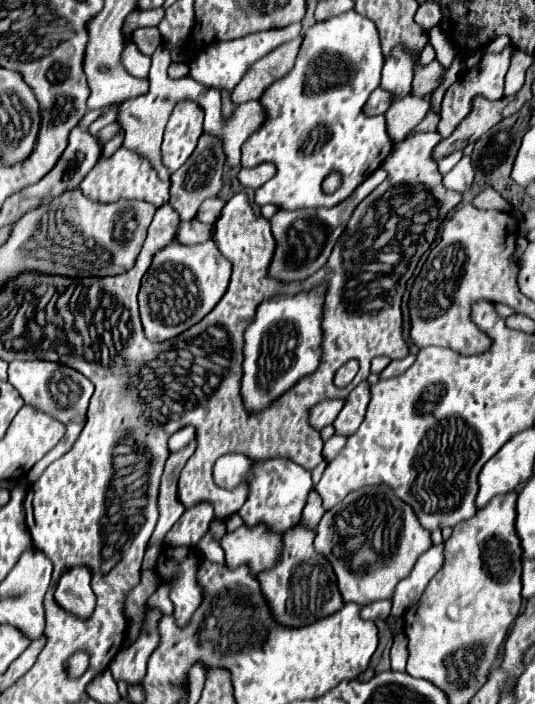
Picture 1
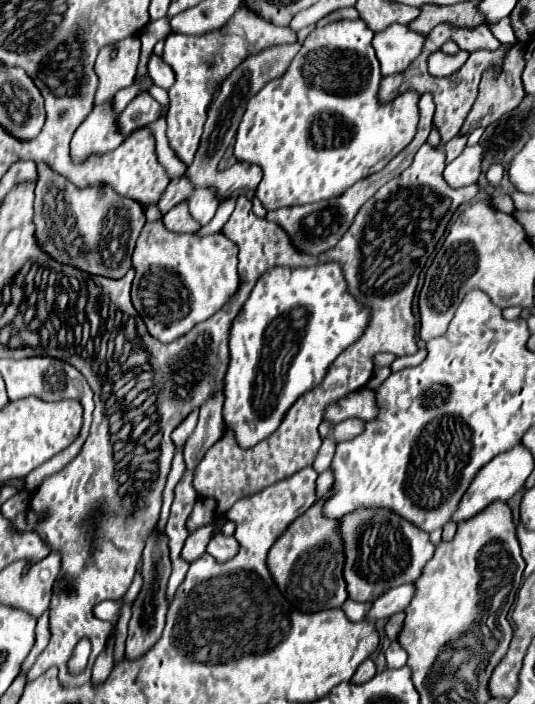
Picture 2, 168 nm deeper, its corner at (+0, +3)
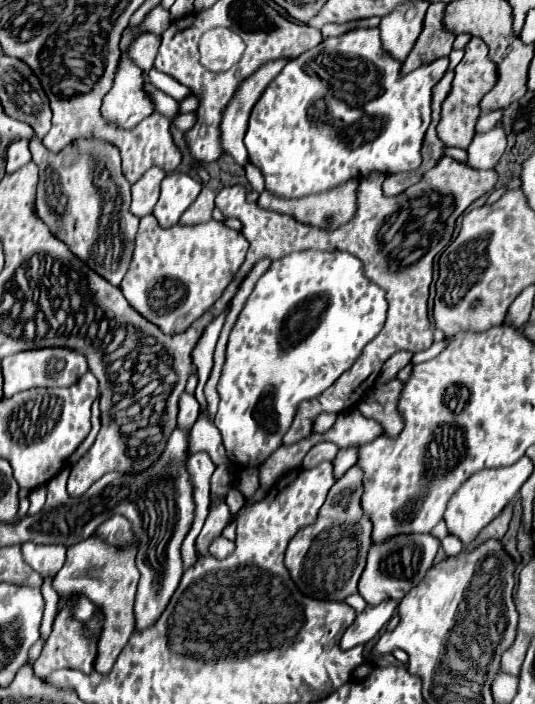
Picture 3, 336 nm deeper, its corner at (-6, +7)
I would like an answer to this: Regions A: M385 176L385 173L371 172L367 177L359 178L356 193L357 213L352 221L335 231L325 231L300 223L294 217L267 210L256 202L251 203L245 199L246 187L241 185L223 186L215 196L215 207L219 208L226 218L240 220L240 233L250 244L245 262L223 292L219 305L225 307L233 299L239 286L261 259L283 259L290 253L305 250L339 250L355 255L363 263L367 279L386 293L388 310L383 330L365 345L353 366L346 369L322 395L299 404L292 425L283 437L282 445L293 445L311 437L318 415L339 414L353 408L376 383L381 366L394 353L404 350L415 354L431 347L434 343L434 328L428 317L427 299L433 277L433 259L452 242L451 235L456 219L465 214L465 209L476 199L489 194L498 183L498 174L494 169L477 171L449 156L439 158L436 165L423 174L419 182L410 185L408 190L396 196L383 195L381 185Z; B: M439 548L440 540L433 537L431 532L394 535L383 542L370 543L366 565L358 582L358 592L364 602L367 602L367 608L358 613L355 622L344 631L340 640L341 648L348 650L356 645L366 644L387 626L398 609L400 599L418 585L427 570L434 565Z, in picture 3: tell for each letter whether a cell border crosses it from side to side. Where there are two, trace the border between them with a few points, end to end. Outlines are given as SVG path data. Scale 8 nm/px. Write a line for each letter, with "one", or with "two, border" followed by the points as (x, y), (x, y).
A: one
B: two, border (398, 602), (386, 599), (377, 605), (367, 604)

